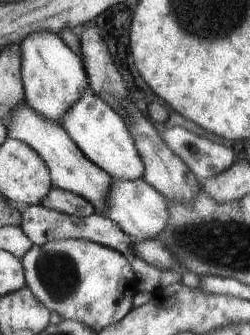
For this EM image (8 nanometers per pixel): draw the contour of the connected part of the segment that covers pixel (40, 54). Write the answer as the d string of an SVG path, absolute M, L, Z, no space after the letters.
M35 31L21 44L24 52L23 74L28 104L46 114L48 120L64 124L66 114L74 104L82 100L90 88L90 75L81 58L63 39L53 31Z

